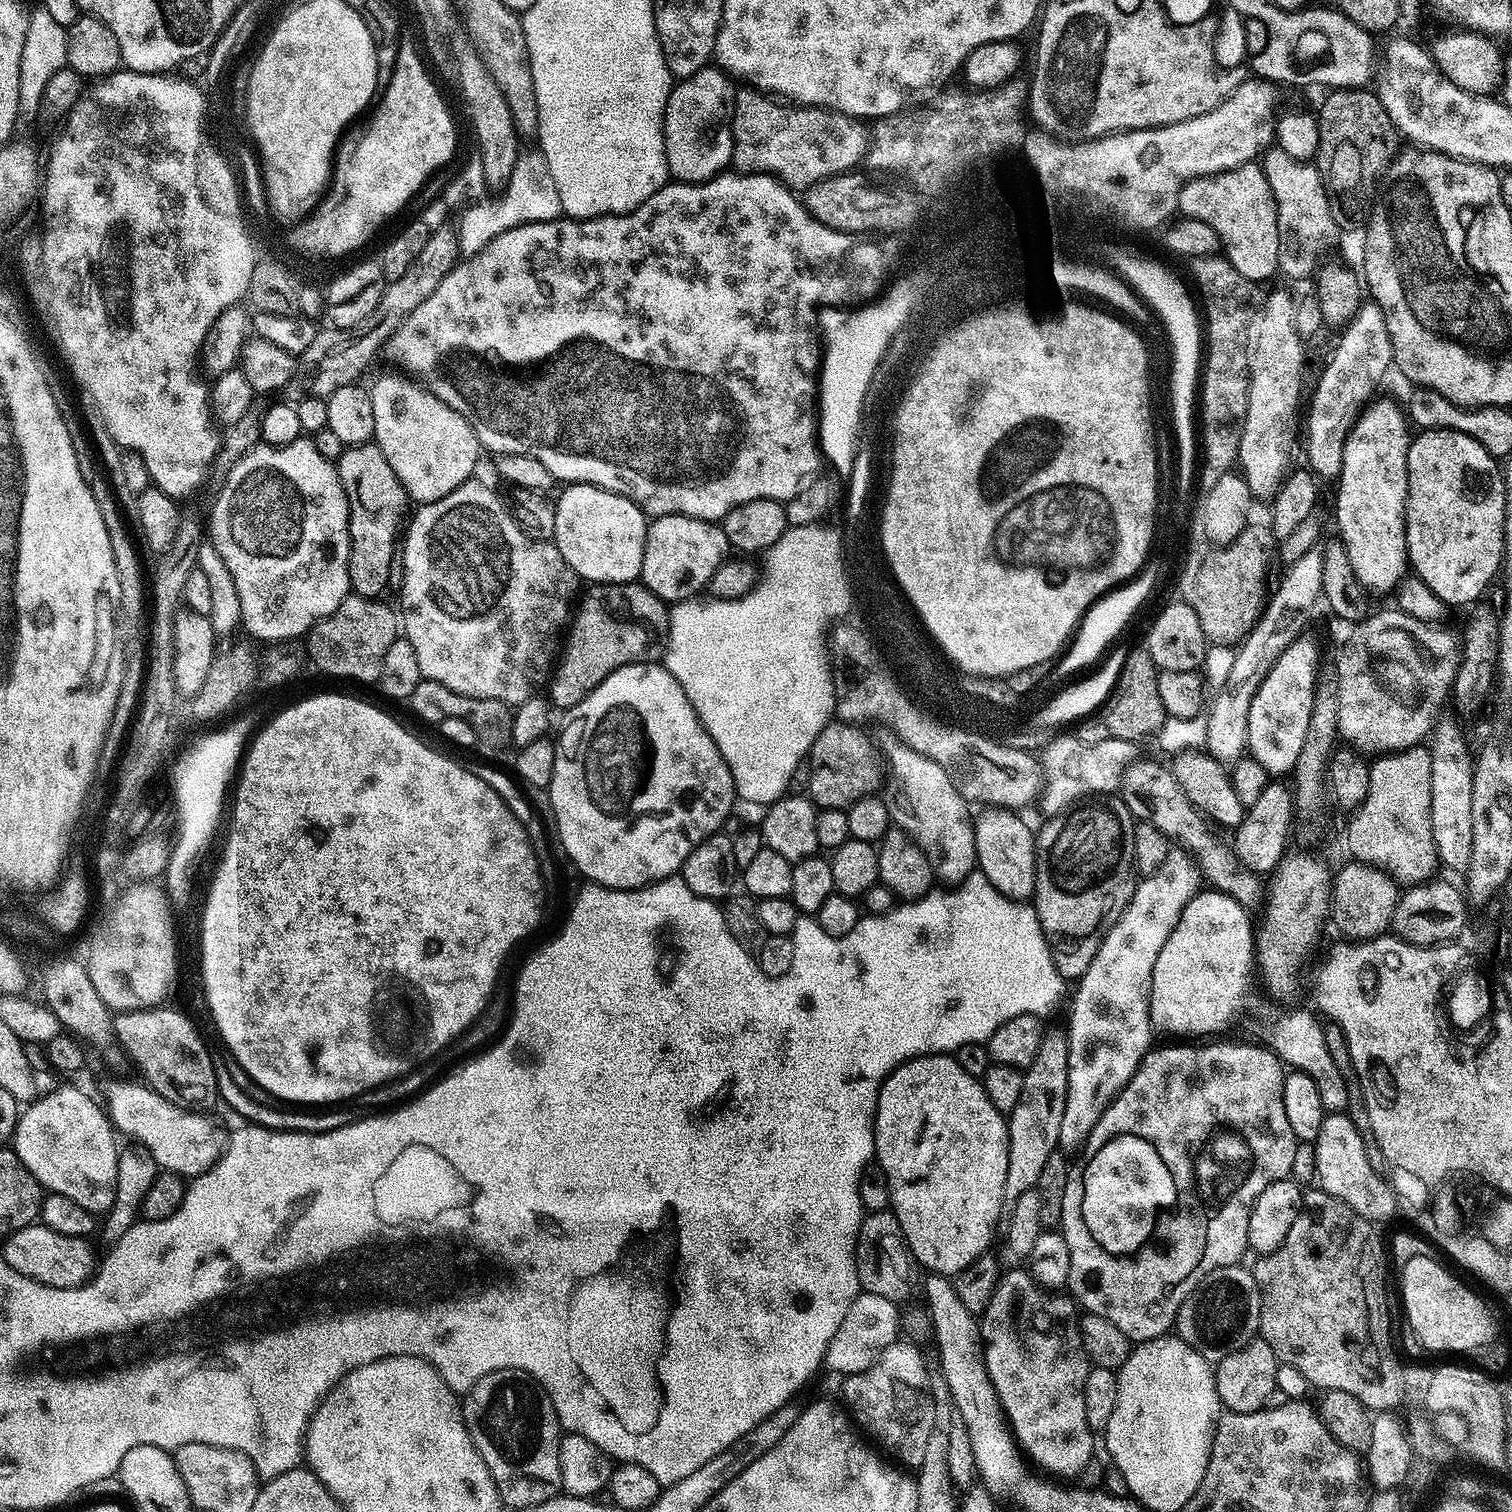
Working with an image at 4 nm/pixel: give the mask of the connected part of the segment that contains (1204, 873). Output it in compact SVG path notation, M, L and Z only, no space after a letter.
M1136 758L1124 767L1124 773L1120 779L1119 791L1123 793L1129 801L1144 799L1152 807L1150 822L1166 834L1169 841L1176 840L1181 849L1187 850L1194 857L1196 864L1200 867L1200 875L1205 881L1208 880L1213 889L1224 892L1228 896L1234 897L1243 908L1252 910L1256 904L1262 900L1262 880L1257 873L1252 872L1241 861L1236 859L1236 853L1231 847L1228 848L1215 836L1208 832L1209 821L1201 813L1196 811L1196 807L1186 798L1182 786L1174 778L1171 767L1159 764L1156 760L1142 760Z

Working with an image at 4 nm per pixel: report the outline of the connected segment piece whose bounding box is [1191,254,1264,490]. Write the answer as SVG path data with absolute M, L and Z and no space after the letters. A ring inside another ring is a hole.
M1223 254L1198 256L1191 264L1192 276L1200 287L1199 299L1202 301L1202 316L1206 321L1206 344L1212 348L1208 380L1198 392L1198 412L1201 417L1204 415L1202 432L1207 437L1202 446L1202 471L1198 476L1198 484L1201 489L1207 490L1214 486L1214 482L1218 482L1218 478L1233 471L1240 454L1238 434L1242 434L1242 418L1246 418L1242 414L1246 414L1248 409L1250 329L1255 316L1263 307L1264 293L1257 281L1244 278Z

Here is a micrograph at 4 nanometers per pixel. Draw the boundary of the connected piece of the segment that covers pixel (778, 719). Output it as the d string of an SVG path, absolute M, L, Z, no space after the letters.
M764 592L764 600L745 600L745 598L742 597L734 602L717 602L711 598L705 599L705 601L705 604L696 604L700 602L676 602L671 605L670 635L668 638L667 649L662 657L662 664L663 667L668 669L668 673L680 683L682 690L686 694L686 698L690 698L690 702L696 707L696 713L698 714L700 721L703 722L705 730L710 734L710 738L714 738L714 742L718 746L722 758L728 764L730 774L734 778L737 797L742 798L742 800L745 800L748 804L761 804L761 806L767 806L773 804L778 798L785 795L787 783L790 782L791 771L797 767L801 758L809 755L812 743L816 740L816 733L821 732L825 724L833 719L834 693L832 690L832 670L831 667L826 666L826 633L820 629L820 624L804 624L804 612L802 612L800 608L796 608L796 604L792 602L792 592Z

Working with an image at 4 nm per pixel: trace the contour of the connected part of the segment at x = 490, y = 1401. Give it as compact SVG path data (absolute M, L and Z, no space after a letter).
M505 1366L502 1370L494 1370L478 1382L462 1396L464 1425L490 1474L496 1483L501 1505L508 1504L516 1510L526 1506L538 1506L538 1502L546 1502L546 1498L561 1495L562 1470L560 1469L560 1437L562 1429L556 1411L552 1405L551 1395L542 1390L533 1376L526 1374L519 1366Z

